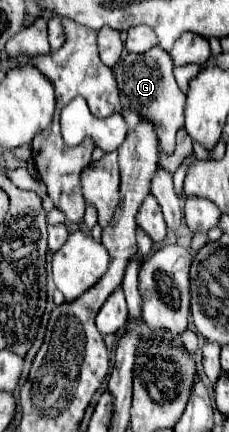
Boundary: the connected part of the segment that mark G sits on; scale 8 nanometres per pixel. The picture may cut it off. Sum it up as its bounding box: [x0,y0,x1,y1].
[114,45,186,153]

